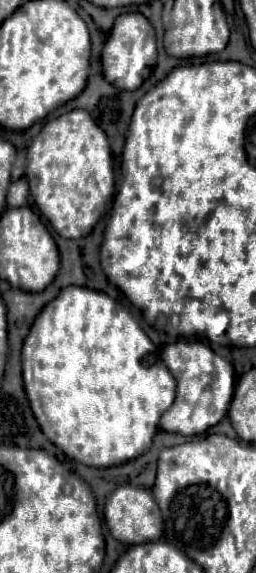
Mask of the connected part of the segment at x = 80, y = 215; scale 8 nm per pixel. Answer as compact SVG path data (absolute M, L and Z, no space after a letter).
M86 110L66 112L42 128L26 154L26 178L38 210L62 238L86 236L115 191L112 153L104 130Z

